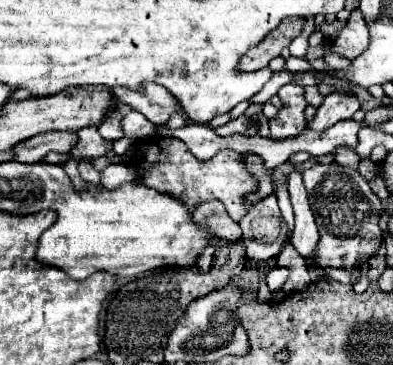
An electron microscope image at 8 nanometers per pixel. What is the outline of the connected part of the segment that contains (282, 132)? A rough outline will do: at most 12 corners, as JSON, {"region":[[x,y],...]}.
{"region":[[288,83],[278,97],[284,109],[270,119],[270,137],[286,139],[306,129],[304,87]]}

